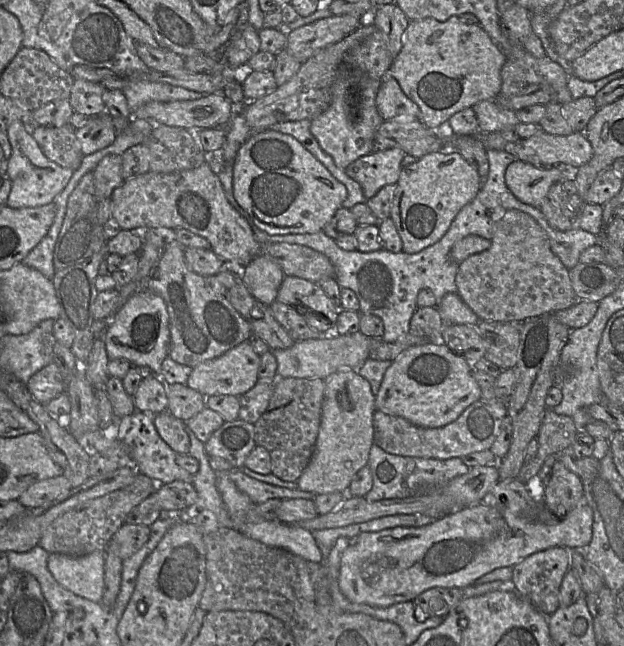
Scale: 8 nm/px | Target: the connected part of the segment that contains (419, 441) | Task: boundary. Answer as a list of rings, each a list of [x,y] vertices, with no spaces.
[[[505,402],[472,403],[453,422],[438,428],[424,428],[403,417],[375,410],[373,416],[374,443],[385,452],[408,457],[446,460],[462,458],[473,452],[490,450],[496,440],[504,418],[508,416]]]

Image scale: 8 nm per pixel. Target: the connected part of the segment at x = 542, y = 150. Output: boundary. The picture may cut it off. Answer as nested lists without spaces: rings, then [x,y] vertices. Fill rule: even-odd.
[[[539,131],[535,135],[532,135],[531,137],[521,142],[513,143],[521,143],[524,148],[533,150],[540,161],[544,163],[544,166],[565,166],[566,168],[577,169],[580,166],[586,164],[593,156],[592,145],[587,137],[584,135],[584,132],[573,132],[569,135],[554,135],[545,131]]]

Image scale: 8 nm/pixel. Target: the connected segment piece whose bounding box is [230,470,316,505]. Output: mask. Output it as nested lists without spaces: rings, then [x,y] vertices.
[[[241,470],[232,471],[230,478],[237,488],[245,493],[255,505],[262,504],[272,498],[281,500],[294,498],[314,500],[316,496],[311,492],[305,492],[300,489],[289,489],[261,482],[249,477]]]

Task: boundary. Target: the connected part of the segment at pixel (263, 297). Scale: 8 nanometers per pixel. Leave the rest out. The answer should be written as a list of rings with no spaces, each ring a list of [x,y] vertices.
[[[257,255],[242,268],[242,280],[258,301],[271,305],[285,275],[281,267],[266,255]]]

